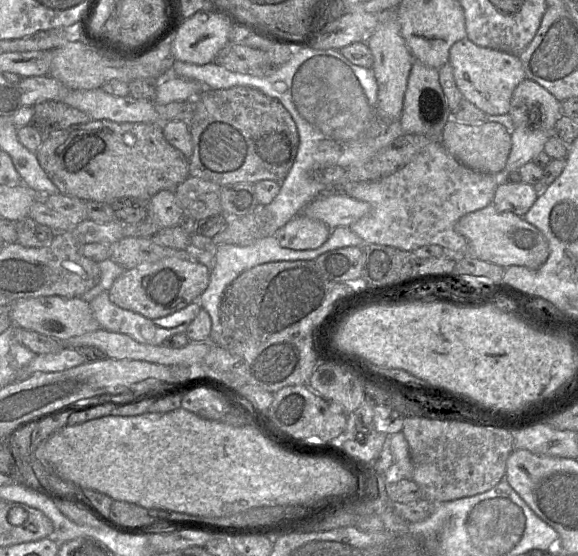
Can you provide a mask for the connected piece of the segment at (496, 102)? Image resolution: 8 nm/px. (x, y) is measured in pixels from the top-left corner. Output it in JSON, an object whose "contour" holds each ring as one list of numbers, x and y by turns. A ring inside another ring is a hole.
{"contour":[[467,37,451,46,448,62,453,68,454,80,463,98,486,115,508,114,513,91,526,79,518,56,480,47]]}

